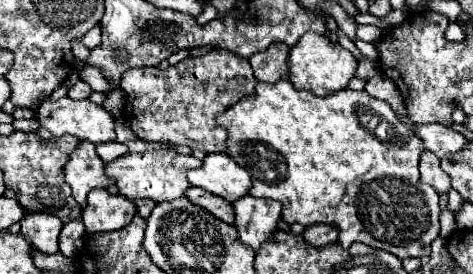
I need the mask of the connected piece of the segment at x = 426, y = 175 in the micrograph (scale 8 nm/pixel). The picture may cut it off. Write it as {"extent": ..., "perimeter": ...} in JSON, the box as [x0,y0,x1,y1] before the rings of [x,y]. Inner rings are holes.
{"extent":[421,151,451,195],"perimeter":[[[423,151],[421,155],[421,181],[431,185],[439,195],[449,193],[451,189],[451,179],[447,179],[447,175],[441,171],[439,167],[439,159],[431,153],[431,151]]]}

